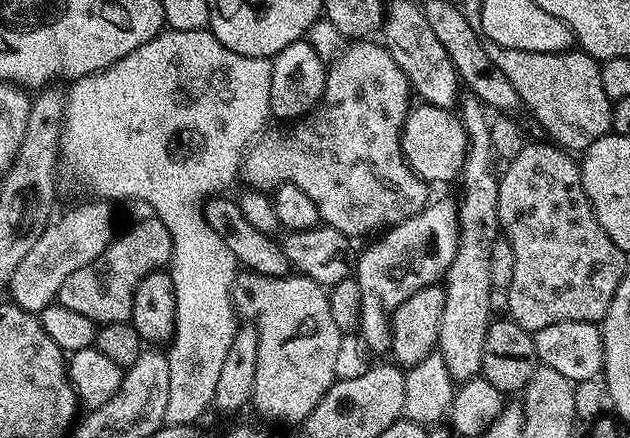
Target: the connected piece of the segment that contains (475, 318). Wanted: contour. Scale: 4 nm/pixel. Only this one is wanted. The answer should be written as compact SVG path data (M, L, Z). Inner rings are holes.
M475 97L466 99L458 107L460 121L466 129L468 152L458 180L460 199L458 198L457 206L457 225L459 227L457 252L454 253L454 259L442 280L444 308L438 333L438 352L453 381L475 379L481 374L480 366L486 341L486 329L494 315L492 312L494 288L490 281L490 253L494 250L497 239L502 235L498 221L500 180L498 167L492 164L494 154L491 145L490 115L479 99Z

